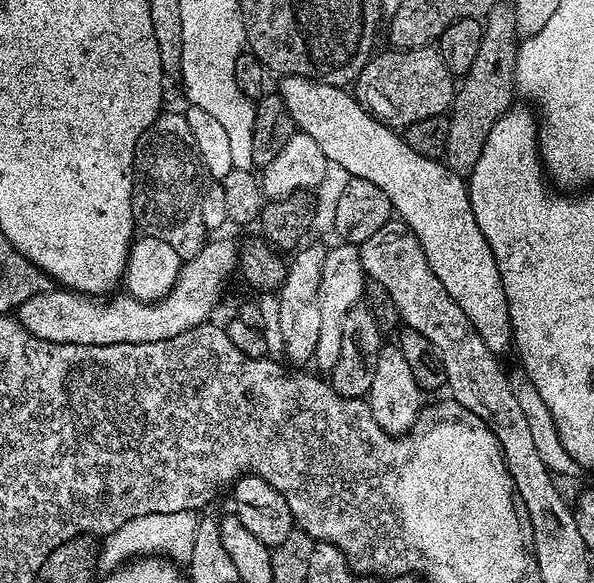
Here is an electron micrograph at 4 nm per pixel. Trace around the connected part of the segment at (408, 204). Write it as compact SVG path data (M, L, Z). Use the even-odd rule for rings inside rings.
M283 76L278 92L297 130L310 135L322 150L322 155L333 166L348 172L349 178L370 179L374 187L382 187L382 191L390 199L395 216L408 226L408 230L418 239L422 251L426 255L426 263L430 263L430 271L438 275L438 283L446 287L446 295L462 307L462 315L470 319L474 331L482 335L482 343L490 347L497 355L504 355L514 345L514 330L510 311L506 303L506 291L502 287L502 279L498 271L498 263L494 259L494 251L490 251L490 243L486 243L486 235L482 235L482 227L478 227L478 219L474 219L474 207L470 207L470 195L465 178L459 177L447 164L426 159L426 155L418 155L414 147L404 141L403 136L391 126L382 124L371 113L366 112L355 96L343 86L324 84L321 81L306 79L304 76Z

